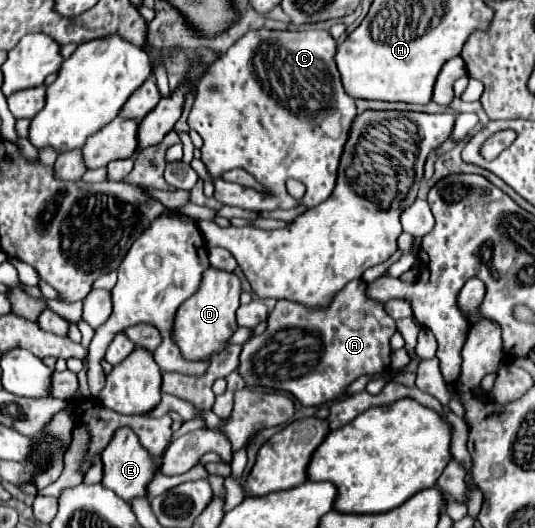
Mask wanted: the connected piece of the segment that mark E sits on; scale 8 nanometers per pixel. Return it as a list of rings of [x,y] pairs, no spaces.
[[[122,427],[122,429],[116,431],[114,439],[110,441],[110,445],[102,453],[102,465],[104,465],[102,485],[106,489],[112,489],[126,503],[130,503],[138,497],[148,497],[148,483],[158,473],[156,463],[150,459],[150,453],[140,445],[138,437],[128,427]]]

